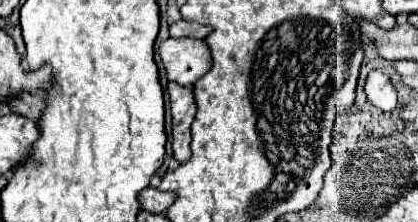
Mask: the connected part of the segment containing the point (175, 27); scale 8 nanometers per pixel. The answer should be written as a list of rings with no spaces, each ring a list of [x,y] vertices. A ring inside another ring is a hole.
[[[177,20],[169,26],[169,36],[171,38],[205,38],[211,32],[211,28],[197,24],[197,22],[189,22],[189,20]]]

